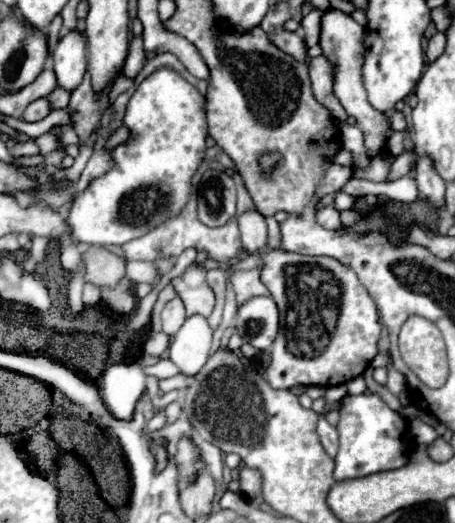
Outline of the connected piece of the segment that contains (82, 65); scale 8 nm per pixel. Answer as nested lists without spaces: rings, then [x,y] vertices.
[[[72,31],[58,41],[52,53],[52,69],[58,87],[74,91],[80,85],[86,73],[86,43],[78,31]]]

